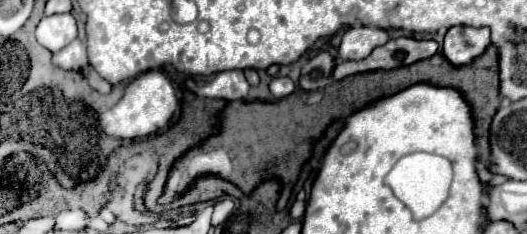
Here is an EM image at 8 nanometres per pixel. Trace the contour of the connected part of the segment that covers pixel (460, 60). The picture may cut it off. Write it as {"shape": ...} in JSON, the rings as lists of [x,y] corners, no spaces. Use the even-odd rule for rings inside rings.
{"shape":[[[452,27],[446,33],[442,53],[454,65],[466,65],[470,59],[476,59],[490,45],[490,33],[486,29],[474,27]]]}

